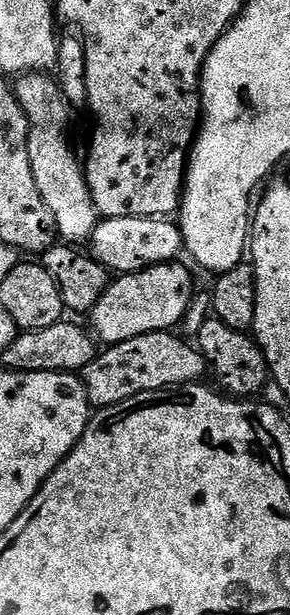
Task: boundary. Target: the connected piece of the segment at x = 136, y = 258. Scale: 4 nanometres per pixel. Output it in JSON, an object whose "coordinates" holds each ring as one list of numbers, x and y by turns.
{"coordinates":[[168,217,101,218,90,240,90,254,107,271,121,276,156,267,159,263,171,263,179,256,176,254,181,254,183,245,179,226]]}

